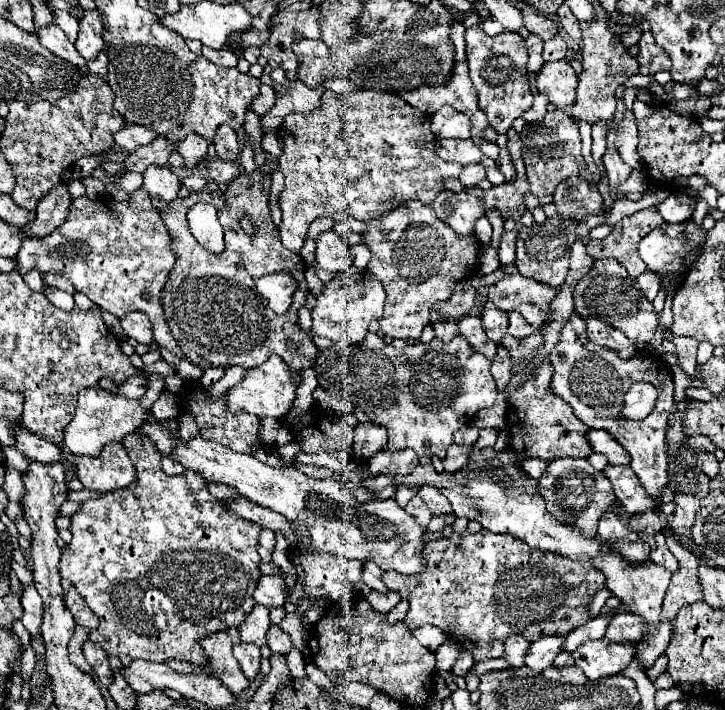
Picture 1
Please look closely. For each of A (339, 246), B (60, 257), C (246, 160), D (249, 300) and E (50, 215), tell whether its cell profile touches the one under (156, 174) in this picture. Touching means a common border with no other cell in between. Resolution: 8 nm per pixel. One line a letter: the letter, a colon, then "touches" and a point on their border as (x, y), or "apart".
A: apart
B: touches (150, 198)
C: apart
D: touches (167, 203)
E: apart

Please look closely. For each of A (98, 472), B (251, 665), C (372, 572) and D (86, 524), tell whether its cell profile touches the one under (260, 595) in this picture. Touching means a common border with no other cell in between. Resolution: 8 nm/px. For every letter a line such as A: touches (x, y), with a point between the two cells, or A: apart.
A: apart
B: apart
C: apart
D: touches (254, 591)

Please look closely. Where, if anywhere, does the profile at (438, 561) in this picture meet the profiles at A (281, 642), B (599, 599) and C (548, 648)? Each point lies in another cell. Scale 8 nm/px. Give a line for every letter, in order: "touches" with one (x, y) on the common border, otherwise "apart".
A: apart
B: touches (591, 601)
C: touches (548, 635)

